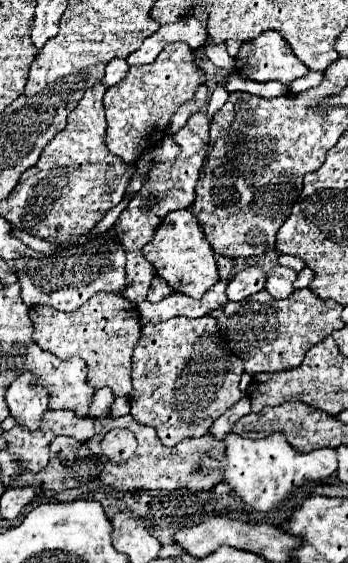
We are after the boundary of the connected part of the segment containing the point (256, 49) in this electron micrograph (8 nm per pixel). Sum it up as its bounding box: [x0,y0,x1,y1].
[235,31,309,85]

